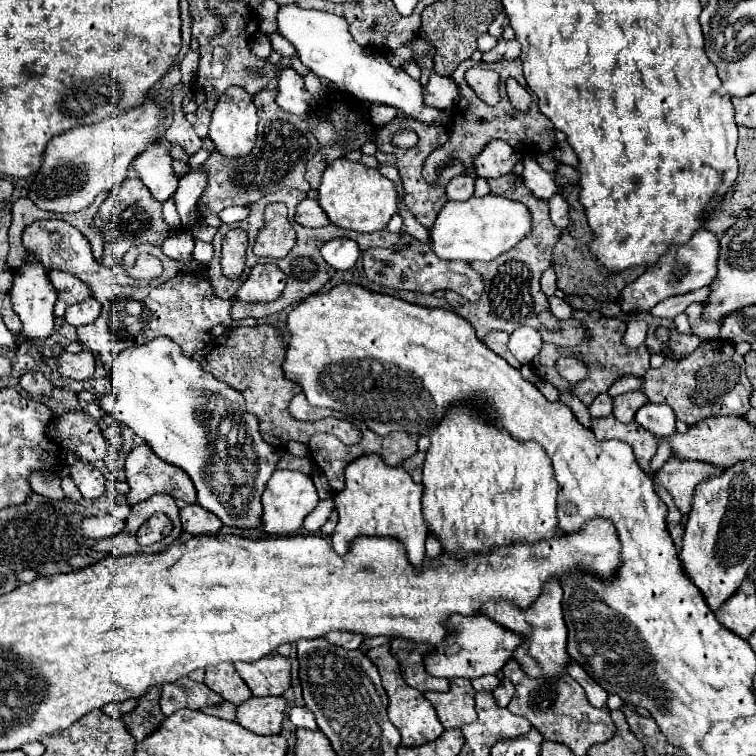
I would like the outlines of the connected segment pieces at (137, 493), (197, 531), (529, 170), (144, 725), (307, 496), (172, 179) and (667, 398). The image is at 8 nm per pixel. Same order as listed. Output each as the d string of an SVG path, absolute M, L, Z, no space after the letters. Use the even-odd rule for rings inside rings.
M140 443L138 447L134 447L128 453L126 481L130 485L130 493L126 495L128 505L136 505L154 493L168 493L174 499L182 499L184 503L196 503L196 489L192 487L192 479L188 479L188 475L184 475L184 471L180 471L180 467L172 467L172 465L164 463L162 459L158 459L156 453L146 443Z
M200 505L182 507L180 521L184 531L188 531L190 535L210 535L222 527L222 521L210 511L204 511Z
M526 157L524 159L524 173L522 173L522 179L524 179L524 185L532 191L532 195L536 199L544 199L544 201L550 201L556 193L558 193L558 185L554 181L554 177L544 171L534 159Z
M152 687L146 695L138 699L138 705L134 711L122 715L122 721L126 723L128 731L136 741L142 741L144 737L148 737L164 721L159 699L160 687Z
M274 471L266 485L266 491L262 493L264 531L270 535L276 535L276 537L296 533L302 527L304 517L314 511L316 503L318 503L316 487L308 475L304 475L300 471Z
M160 143L148 147L148 151L144 151L144 155L138 155L138 159L134 159L132 163L132 167L140 173L142 183L150 189L152 197L160 203L168 201L178 187L178 177L170 163L172 157L166 151L166 147Z
M724 339L702 341L702 345L690 353L686 359L674 363L664 361L658 369L648 369L642 377L640 391L648 397L650 403L666 403L674 409L676 419L686 425L694 425L706 417L734 415L744 417L750 409L748 397L752 385L744 371L744 357L734 351L734 345Z

